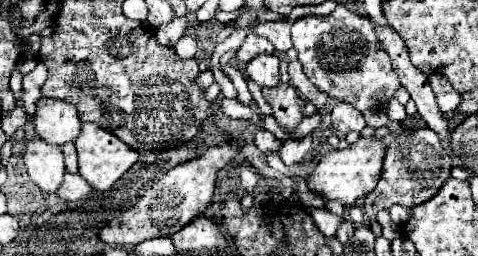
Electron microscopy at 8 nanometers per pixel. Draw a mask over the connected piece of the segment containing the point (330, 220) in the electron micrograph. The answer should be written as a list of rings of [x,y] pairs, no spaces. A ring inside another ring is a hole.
[[[309,210],[309,212],[311,212],[311,216],[313,216],[313,220],[317,222],[319,230],[321,230],[327,238],[333,236],[335,230],[337,230],[337,226],[341,224],[341,216],[331,214],[329,210]]]

